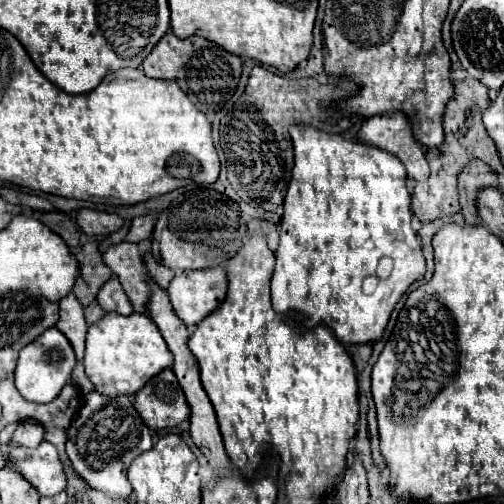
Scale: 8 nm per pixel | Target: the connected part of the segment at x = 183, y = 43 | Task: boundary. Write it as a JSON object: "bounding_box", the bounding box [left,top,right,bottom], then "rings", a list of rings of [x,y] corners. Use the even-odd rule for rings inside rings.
{"bounding_box":[142,31,242,113],"rings":[[[168,31],[152,49],[152,53],[144,59],[142,71],[148,77],[178,81],[180,87],[186,91],[188,99],[202,113],[214,113],[220,111],[224,103],[234,95],[242,71],[242,59],[204,37],[192,35],[186,39],[178,39],[172,31]]]}

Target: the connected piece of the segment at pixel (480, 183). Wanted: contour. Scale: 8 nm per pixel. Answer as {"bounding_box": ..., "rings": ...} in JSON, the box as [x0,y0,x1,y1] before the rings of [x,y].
{"bounding_box":[458,161,498,225],"rings":[[[470,161],[458,173],[460,207],[462,207],[462,213],[464,213],[468,225],[480,223],[480,217],[476,215],[476,191],[486,185],[498,187],[498,177],[484,161]]]}

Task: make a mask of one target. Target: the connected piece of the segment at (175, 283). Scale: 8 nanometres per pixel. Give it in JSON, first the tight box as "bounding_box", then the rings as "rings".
{"bounding_box":[168,265,226,331],"rings":[[[222,265],[212,269],[188,269],[184,273],[174,275],[168,285],[168,295],[176,317],[184,321],[188,331],[194,331],[196,323],[200,323],[214,307],[218,307],[218,303],[222,303],[222,297],[226,297],[226,277]]]}

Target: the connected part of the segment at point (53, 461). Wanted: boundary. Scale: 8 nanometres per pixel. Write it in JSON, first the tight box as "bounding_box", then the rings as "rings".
{"bounding_box":[6,441,66,497],"rings":[[[42,441],[36,449],[6,445],[6,465],[18,471],[42,497],[54,497],[66,487],[66,475],[52,443]]]}

